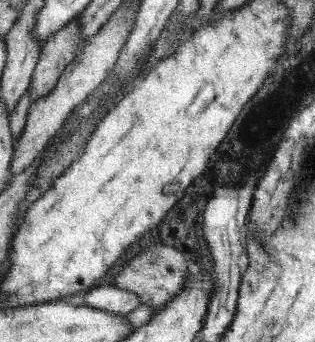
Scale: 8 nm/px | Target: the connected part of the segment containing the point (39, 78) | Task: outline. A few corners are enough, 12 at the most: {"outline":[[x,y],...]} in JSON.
{"outline":[[76,17],[40,48],[30,103],[59,83],[82,43]]}

